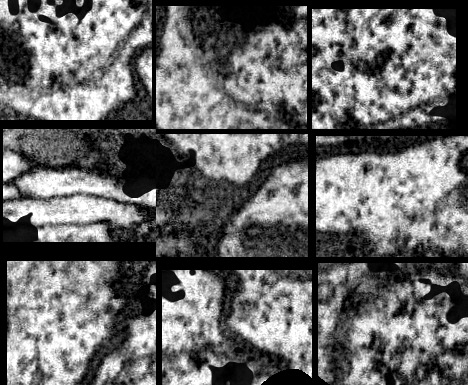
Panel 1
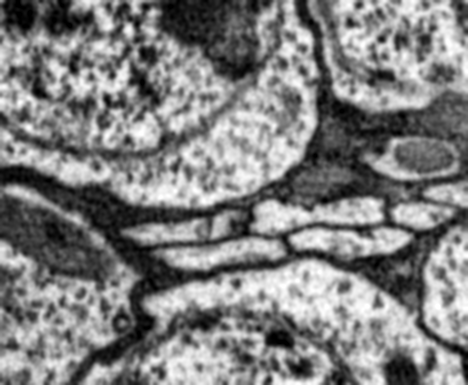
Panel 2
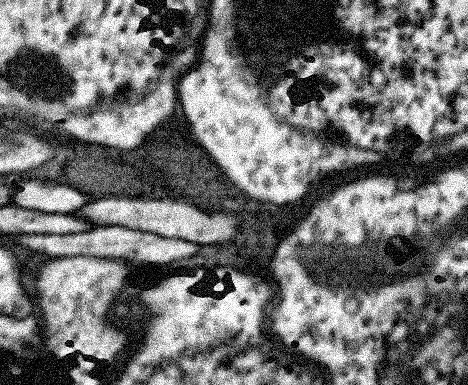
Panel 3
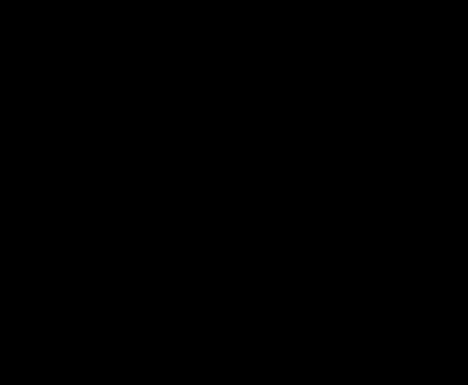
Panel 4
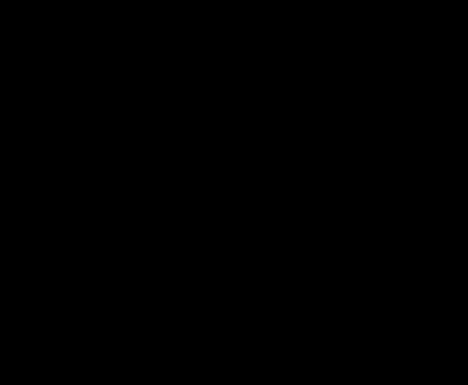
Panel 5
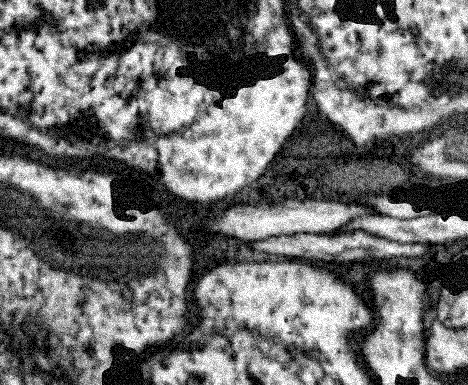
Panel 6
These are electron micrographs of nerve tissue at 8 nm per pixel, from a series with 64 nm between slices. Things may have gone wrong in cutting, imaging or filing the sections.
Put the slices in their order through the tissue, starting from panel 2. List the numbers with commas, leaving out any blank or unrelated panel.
2, 6, 3, 1

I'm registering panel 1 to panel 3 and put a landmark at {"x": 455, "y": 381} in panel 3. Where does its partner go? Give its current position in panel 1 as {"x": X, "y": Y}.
{"x": 423, "y": 366}

